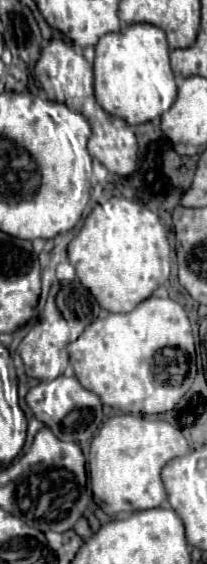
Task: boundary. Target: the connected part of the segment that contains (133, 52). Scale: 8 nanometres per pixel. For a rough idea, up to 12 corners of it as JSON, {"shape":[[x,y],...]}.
{"shape":[[149,23],[95,45],[95,97],[129,125],[177,97],[165,33]]}

